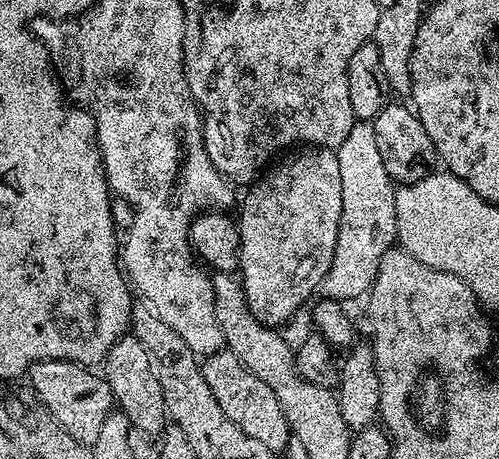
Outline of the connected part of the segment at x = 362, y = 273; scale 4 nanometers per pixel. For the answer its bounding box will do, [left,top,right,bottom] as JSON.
[322,122,397,301]

